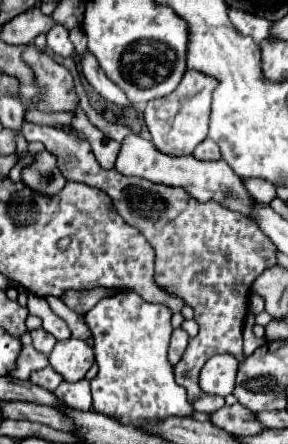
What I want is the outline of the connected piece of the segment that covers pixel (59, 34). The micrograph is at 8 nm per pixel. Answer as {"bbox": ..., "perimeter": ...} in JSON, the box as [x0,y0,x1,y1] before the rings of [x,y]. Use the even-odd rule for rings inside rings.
{"bbox":[47,26,75,58],"perimeter":[[[55,26],[55,28],[51,28],[47,32],[47,46],[51,48],[53,54],[63,56],[63,58],[73,56],[73,52],[75,52],[75,46],[71,44],[69,34],[67,34],[67,30],[63,26]]]}

